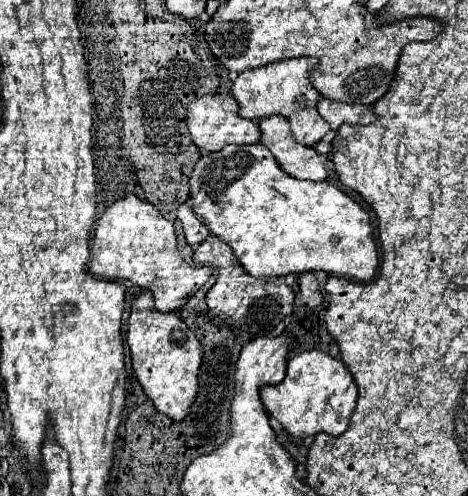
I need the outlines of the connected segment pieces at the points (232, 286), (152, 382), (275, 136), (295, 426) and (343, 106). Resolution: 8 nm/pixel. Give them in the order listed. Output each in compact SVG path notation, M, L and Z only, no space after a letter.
M209 237L205 243L201 243L197 247L197 251L193 253L193 261L195 261L195 265L209 265L209 267L213 267L217 271L217 281L215 281L215 285L207 293L207 305L225 323L237 325L237 321L239 321L245 331L249 331L249 333L261 333L265 329L265 325L271 323L271 317L279 319L279 317L285 317L285 315L289 315L293 311L293 299L295 299L295 295L293 295L293 289L285 283L285 279L283 277L259 277L259 279L251 277L243 269L243 265L235 259L231 247L227 243L223 243L219 237Z
M143 291L129 315L127 343L131 349L133 371L141 383L145 395L153 401L155 409L175 421L183 421L199 389L199 367L201 367L201 343L195 333L175 313L159 313L153 303L151 291Z
M271 115L259 121L261 143L273 153L279 167L295 177L295 179L309 179L309 181L323 181L327 179L325 161L329 155L319 155L313 147L299 145L289 129L289 121L279 115Z
M305 351L289 359L285 379L277 385L261 387L259 395L269 415L293 437L309 437L321 431L337 437L347 431L349 417L357 405L357 385L345 363L323 351Z
M321 99L317 105L321 117L331 125L333 131L337 131L343 123L359 123L359 125L369 125L375 121L375 115L371 107L359 105L359 103L339 103L331 99Z

